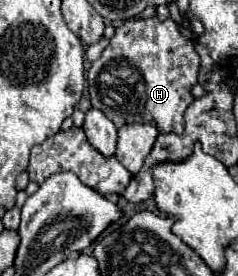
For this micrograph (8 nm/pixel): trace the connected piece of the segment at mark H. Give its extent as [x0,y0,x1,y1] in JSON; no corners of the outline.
[87,17,199,131]

